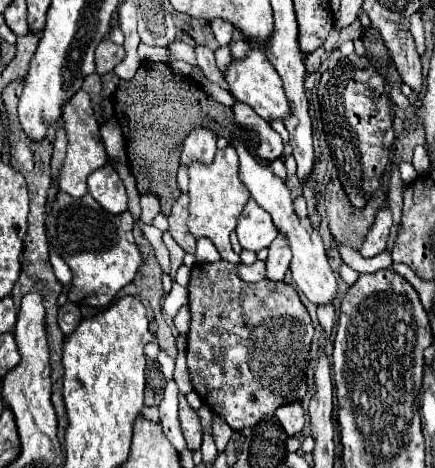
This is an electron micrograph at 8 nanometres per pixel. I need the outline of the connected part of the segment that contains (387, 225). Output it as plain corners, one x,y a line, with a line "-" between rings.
382,208
376,214
374,226
366,234
366,242
364,242
362,250
360,250
360,254
364,258
372,258
372,256
384,252
386,250
386,244
388,244
390,228
392,228
392,212
390,212
390,208

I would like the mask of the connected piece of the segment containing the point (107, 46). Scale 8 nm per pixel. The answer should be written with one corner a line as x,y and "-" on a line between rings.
104,40
96,48
94,58
96,58
94,60
96,62
96,74
104,76
104,74
112,72
114,66
124,58
124,48
118,46
118,44
114,44
114,42
110,42
110,40

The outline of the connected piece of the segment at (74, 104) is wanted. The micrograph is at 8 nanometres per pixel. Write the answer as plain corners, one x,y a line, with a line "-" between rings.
78,90
72,96
72,100
64,106
62,116
66,120
66,130
68,130
68,152
66,152
66,160
64,160
64,166
58,176
58,184
60,184
60,190
70,194
72,198
82,198
88,194
88,188
86,188
88,176
96,168
102,168
104,164
108,164
108,154
106,154
106,148
104,148
104,142
100,136
100,124
94,116
88,92

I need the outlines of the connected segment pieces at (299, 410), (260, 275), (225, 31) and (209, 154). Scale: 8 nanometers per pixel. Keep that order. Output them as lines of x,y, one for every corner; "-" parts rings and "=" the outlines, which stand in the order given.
292,402
292,404
286,404
282,408
276,410
276,416
284,428
284,432
288,436
296,436
302,432
304,428
304,408
300,402
=
256,260
252,266
238,264
238,276
246,282
260,282
266,278
266,264
260,260
=
216,20
216,22
212,22
212,30
214,30
214,36
216,36
216,40
218,40
220,46
228,46
230,44
232,32
234,32
234,28
232,28
230,22
=
194,128
192,134
184,140
182,146
182,164
190,164
192,160
198,160
202,164
210,164
216,154
216,132
208,128

